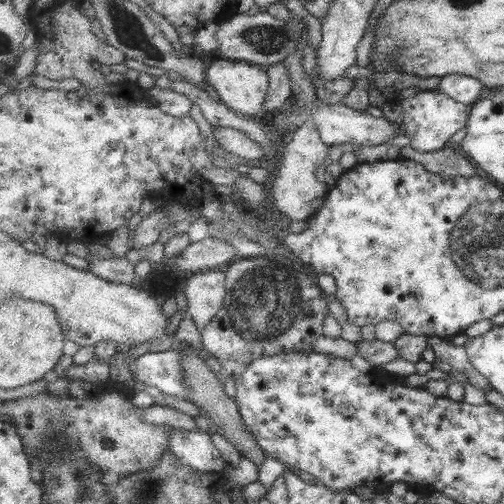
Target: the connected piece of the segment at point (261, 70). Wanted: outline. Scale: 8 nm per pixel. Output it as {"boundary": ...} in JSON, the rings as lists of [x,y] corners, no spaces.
{"boundary":[[[216,58],[206,69],[206,79],[211,92],[229,109],[238,115],[260,115],[269,95],[269,74],[265,67],[235,61],[225,58]]]}

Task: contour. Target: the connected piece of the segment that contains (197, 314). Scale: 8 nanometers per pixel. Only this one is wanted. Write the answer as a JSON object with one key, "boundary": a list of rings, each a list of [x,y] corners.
{"boundary":[[[213,269],[191,275],[184,288],[187,313],[198,330],[213,322],[227,298],[226,272]]]}

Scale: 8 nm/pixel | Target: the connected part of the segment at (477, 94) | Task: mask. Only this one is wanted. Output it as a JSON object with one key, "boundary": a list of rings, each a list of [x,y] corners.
{"boundary":[[[449,75],[441,79],[437,89],[463,104],[472,106],[488,89],[477,79],[463,75]]]}

